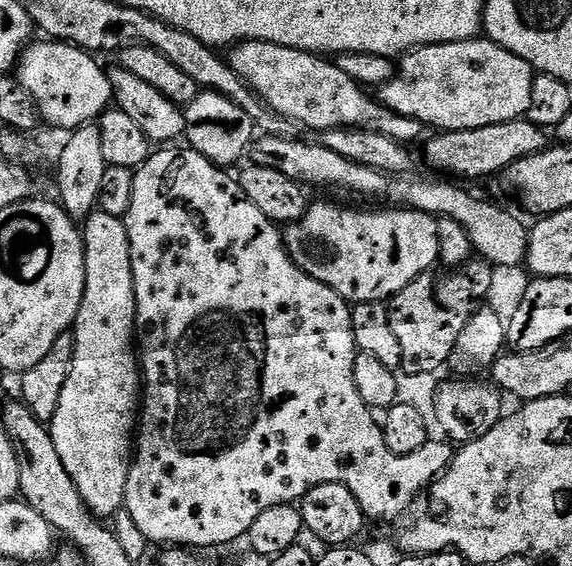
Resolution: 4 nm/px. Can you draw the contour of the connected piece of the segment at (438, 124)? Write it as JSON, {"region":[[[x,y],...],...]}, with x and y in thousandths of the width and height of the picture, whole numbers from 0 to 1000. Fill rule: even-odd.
{"region":[[[836,64],[808,74],[769,74],[717,88],[692,111],[687,140],[664,154],[663,177],[692,201],[719,205],[743,226],[759,223],[755,228],[764,233],[829,230],[918,208],[928,191],[928,148],[934,136],[934,120],[921,113],[921,106],[900,99],[900,92],[886,92],[886,85],[846,64]]]}

